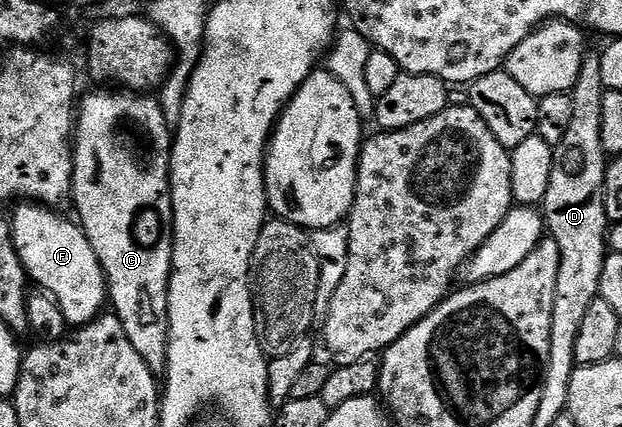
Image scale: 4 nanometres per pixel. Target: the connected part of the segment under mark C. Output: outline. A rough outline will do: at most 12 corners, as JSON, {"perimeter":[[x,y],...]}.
{"perimeter":[[153,94],[90,95],[72,204],[113,314],[168,357],[172,125]]}

